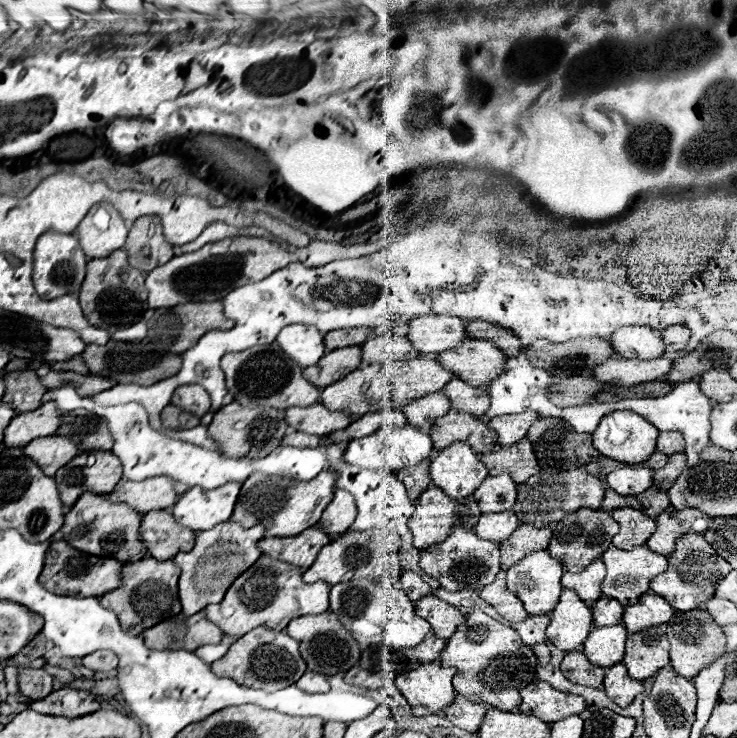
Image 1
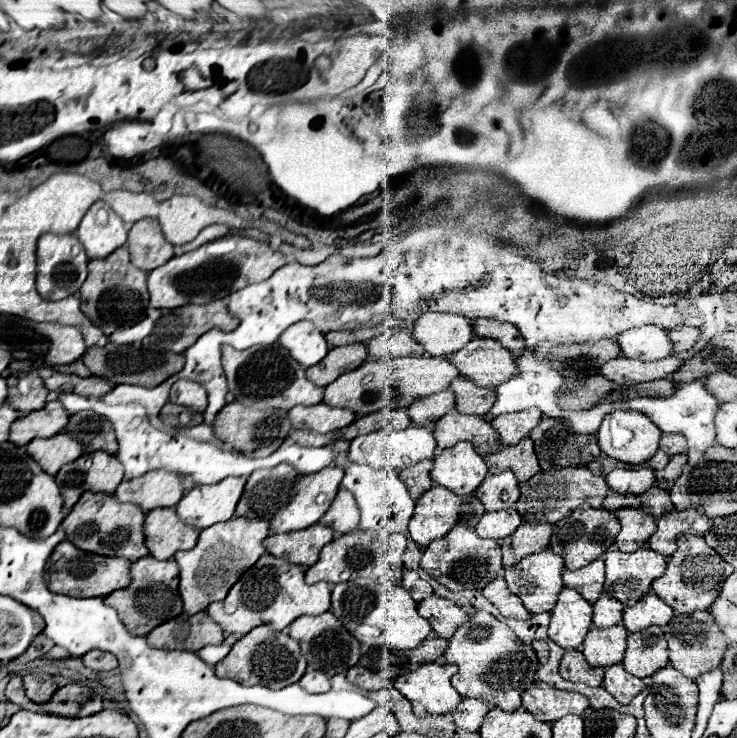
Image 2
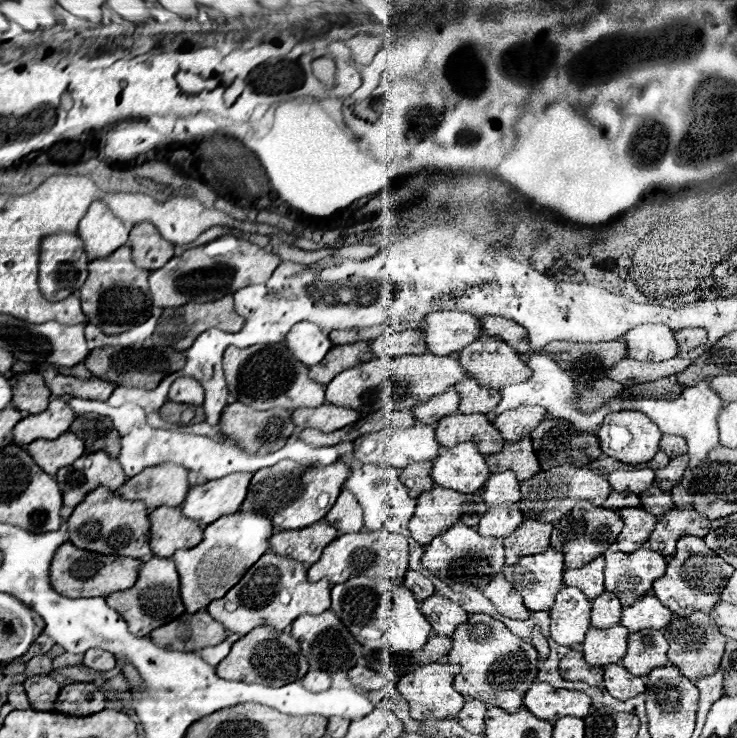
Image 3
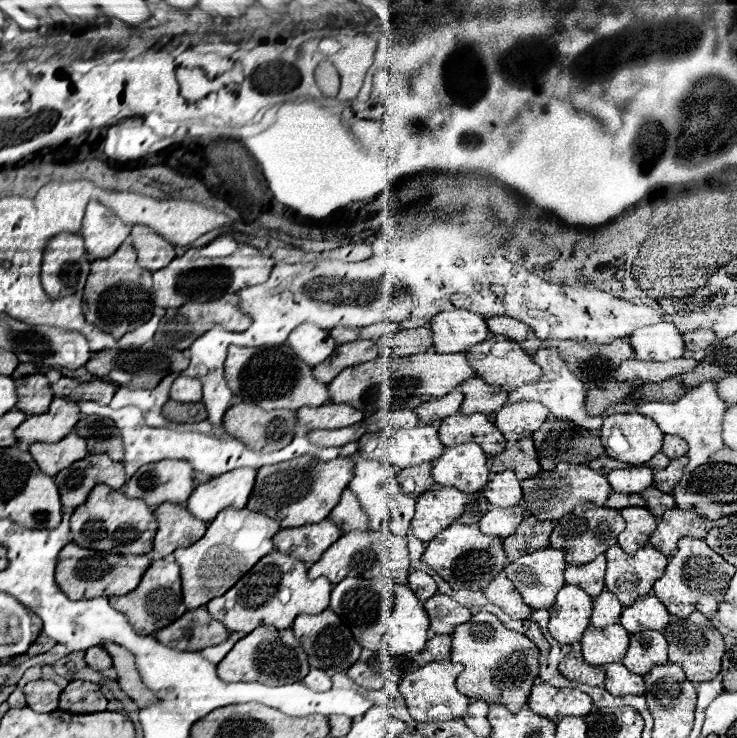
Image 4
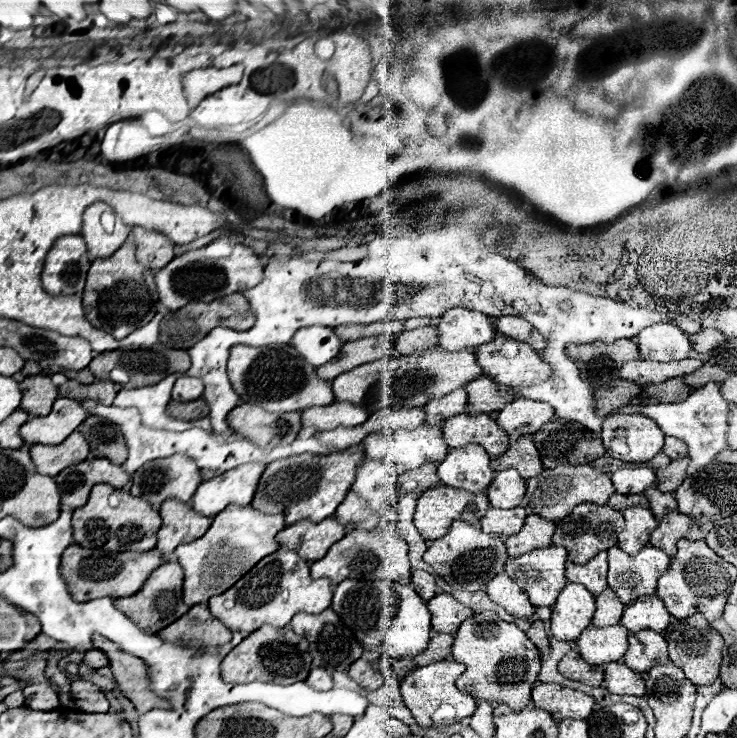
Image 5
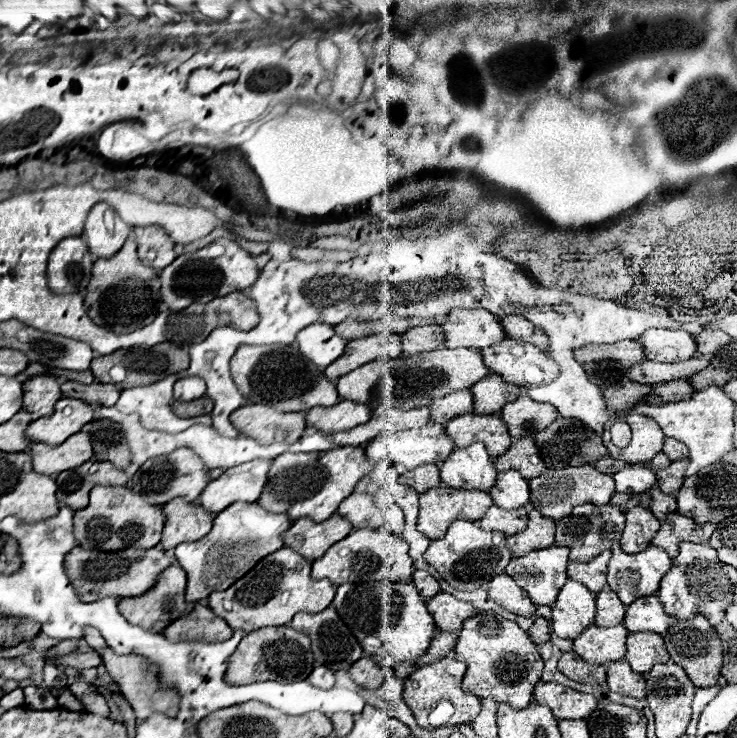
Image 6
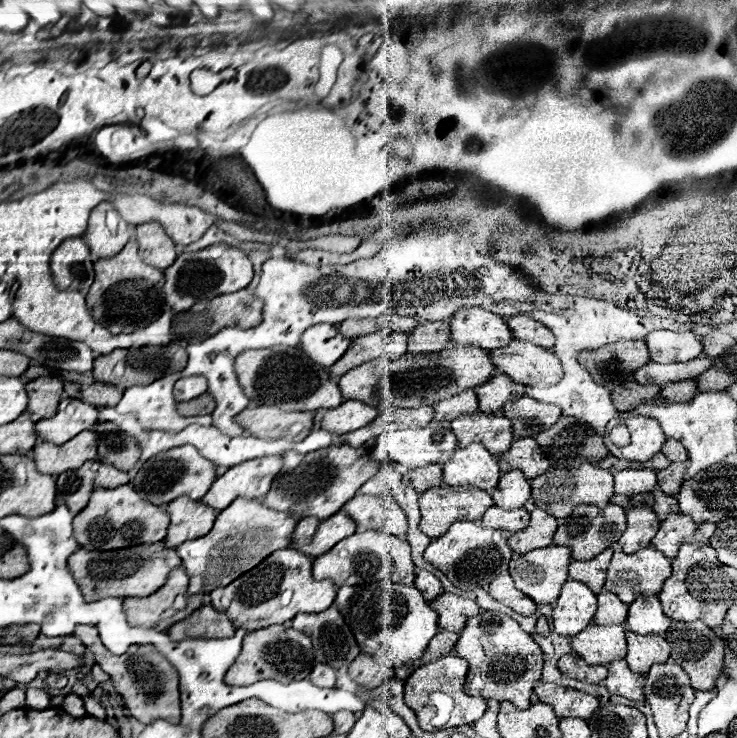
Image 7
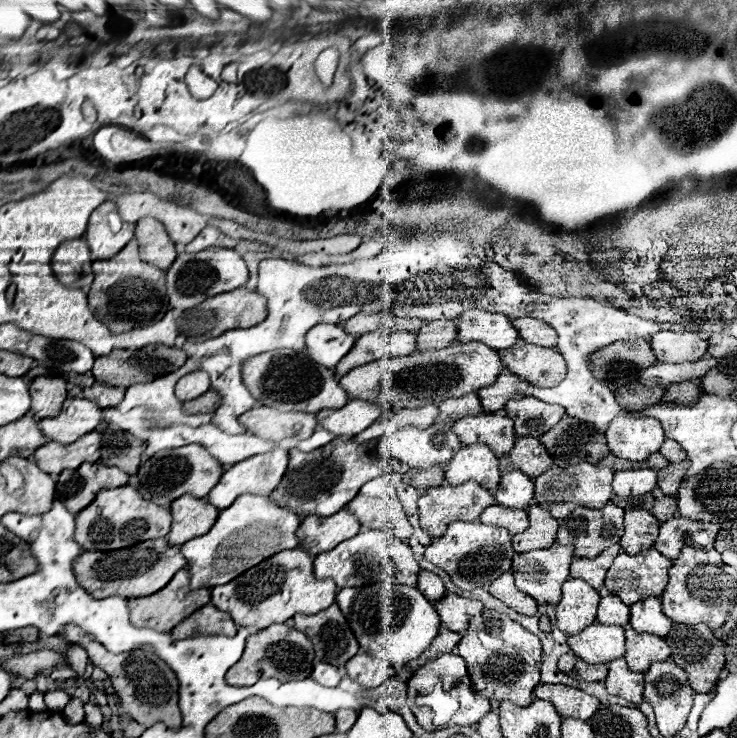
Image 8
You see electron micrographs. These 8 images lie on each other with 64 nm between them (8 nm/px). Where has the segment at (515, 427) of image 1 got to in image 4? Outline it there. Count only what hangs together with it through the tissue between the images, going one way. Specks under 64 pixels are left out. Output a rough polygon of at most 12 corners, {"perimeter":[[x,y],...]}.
{"perimeter":[[516,402],[498,412],[506,440],[536,432],[550,410],[540,402]]}

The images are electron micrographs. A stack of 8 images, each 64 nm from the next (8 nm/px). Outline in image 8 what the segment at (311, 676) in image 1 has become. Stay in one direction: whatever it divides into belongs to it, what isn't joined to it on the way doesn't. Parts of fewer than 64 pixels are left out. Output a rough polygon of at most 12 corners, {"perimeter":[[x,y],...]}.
{"perimeter":[[320,662],[312,678],[324,686],[336,686],[342,674],[336,666]]}

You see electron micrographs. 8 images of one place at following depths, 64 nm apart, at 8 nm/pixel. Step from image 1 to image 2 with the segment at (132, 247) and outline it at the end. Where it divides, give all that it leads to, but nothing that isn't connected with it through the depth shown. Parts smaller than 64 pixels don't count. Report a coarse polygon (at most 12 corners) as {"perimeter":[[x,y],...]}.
{"perimeter":[[146,218],[128,234],[132,264],[154,270],[174,256],[157,220]]}

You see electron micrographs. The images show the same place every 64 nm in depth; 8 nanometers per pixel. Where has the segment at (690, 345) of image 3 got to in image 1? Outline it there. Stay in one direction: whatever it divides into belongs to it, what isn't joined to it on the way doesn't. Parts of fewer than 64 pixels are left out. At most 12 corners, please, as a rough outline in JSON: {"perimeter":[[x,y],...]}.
{"perimeter":[[684,326],[664,328],[666,352],[684,350],[690,330]]}

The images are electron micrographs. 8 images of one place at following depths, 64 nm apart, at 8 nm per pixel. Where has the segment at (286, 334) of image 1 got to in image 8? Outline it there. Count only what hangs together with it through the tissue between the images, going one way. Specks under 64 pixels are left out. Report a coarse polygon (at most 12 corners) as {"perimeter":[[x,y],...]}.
{"perimeter":[[318,324],[306,334],[314,362],[334,368],[356,336],[340,324]]}

